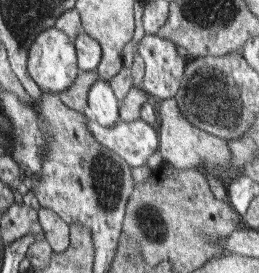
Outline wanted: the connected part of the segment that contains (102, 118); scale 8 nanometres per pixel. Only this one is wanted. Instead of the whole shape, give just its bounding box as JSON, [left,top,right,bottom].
[87,78,120,128]

